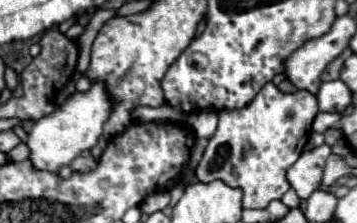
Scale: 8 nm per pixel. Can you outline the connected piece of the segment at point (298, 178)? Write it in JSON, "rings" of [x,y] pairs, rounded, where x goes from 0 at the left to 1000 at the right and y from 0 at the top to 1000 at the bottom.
{"rings":[[[902,646],[880,673],[846,682],[835,726],[807,762],[807,780],[801,780],[807,816],[846,897],[863,897],[868,861],[896,843],[902,762],[908,762],[919,700],[924,700],[924,655]]]}

